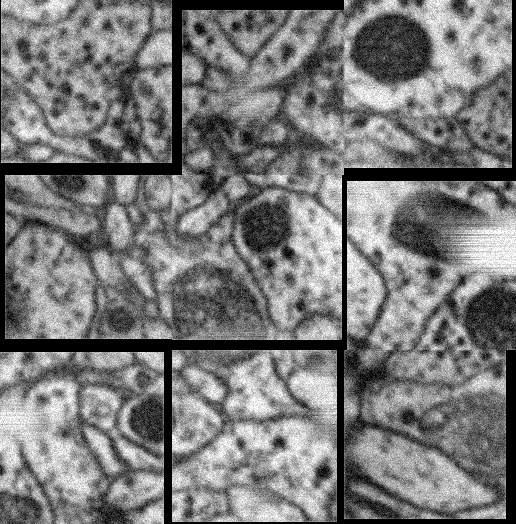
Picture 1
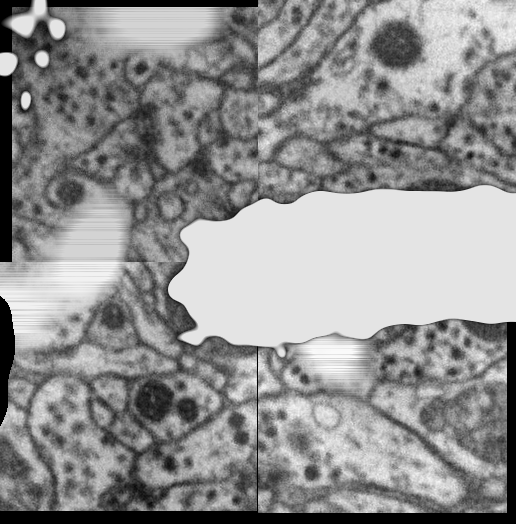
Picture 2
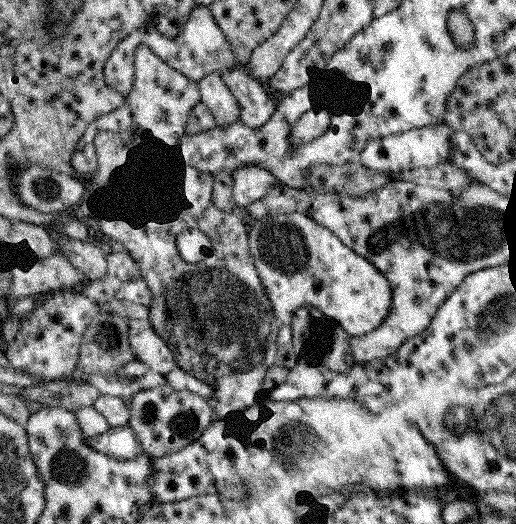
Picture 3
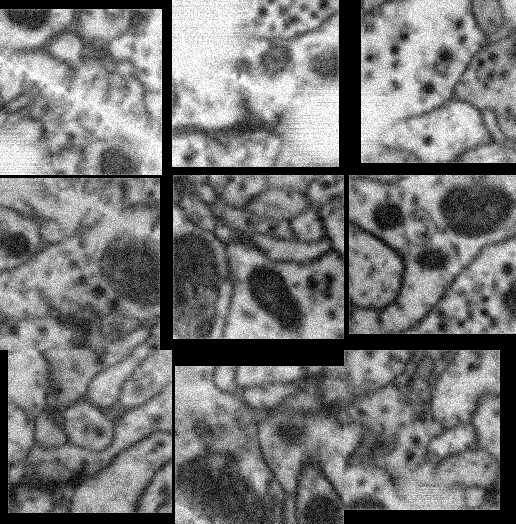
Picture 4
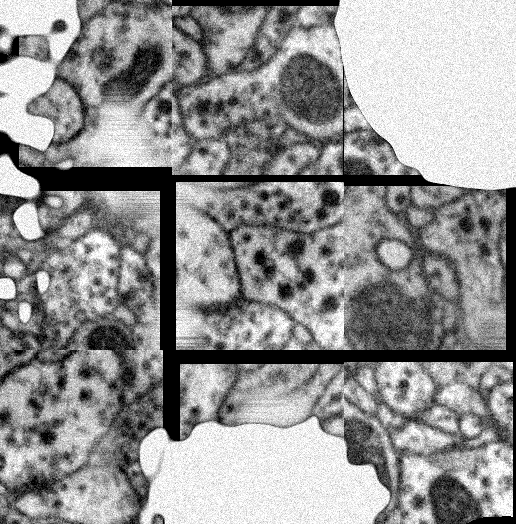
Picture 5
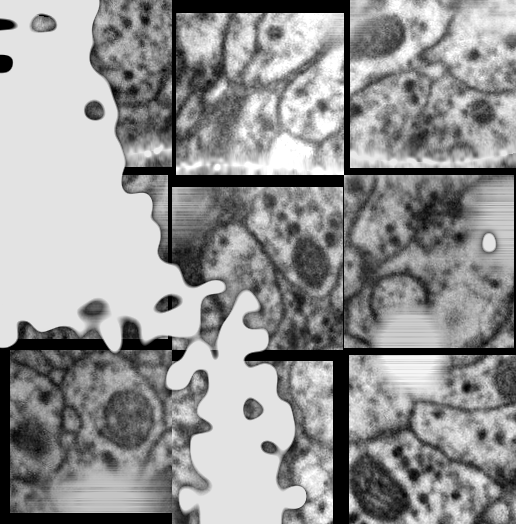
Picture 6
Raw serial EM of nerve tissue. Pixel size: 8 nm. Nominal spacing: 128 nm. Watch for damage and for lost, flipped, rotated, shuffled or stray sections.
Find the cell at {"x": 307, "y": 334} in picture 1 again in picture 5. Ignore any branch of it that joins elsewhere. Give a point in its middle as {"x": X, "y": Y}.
{"x": 466, "y": 232}

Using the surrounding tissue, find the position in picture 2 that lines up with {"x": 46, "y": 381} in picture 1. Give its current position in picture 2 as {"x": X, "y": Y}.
{"x": 53, "y": 366}

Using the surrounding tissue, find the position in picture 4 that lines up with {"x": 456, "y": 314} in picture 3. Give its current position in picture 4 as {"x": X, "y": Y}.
{"x": 462, "y": 289}

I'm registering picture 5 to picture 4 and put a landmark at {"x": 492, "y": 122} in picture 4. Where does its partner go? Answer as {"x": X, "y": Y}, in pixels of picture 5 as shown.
{"x": 129, "y": 488}

